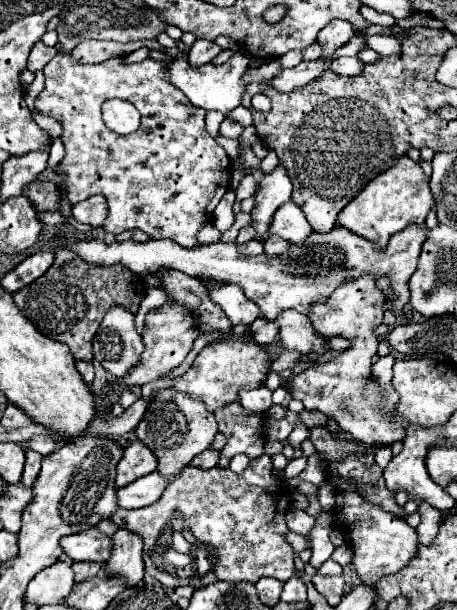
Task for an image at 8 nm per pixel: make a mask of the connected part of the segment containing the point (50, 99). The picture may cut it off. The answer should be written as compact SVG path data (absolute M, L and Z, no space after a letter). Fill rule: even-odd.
M58 53L44 67L46 87L36 99L38 111L54 117L62 123L62 141L66 147L66 155L60 165L46 167L38 179L48 179L52 183L60 183L56 171L62 169L66 173L66 191L70 203L80 203L92 195L104 195L108 199L108 217L104 221L104 229L108 233L122 233L126 229L140 229L148 233L152 239L172 239L182 247L200 247L196 235L198 231L212 221L214 209L230 189L232 161L226 151L210 137L204 125L206 111L200 111L190 105L188 97L168 81L168 65L164 61L144 59L142 63L126 65L122 57L108 59L104 63L84 65L74 63L70 53ZM120 97L130 101L142 115L140 129L132 135L116 135L108 131L102 119L102 103Z

